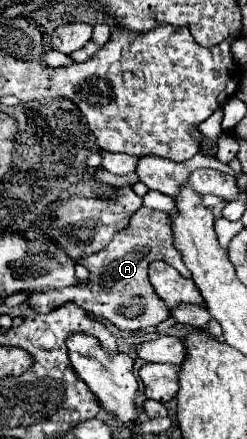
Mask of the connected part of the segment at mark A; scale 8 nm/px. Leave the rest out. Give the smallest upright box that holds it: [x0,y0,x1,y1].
[28,207,190,333]

